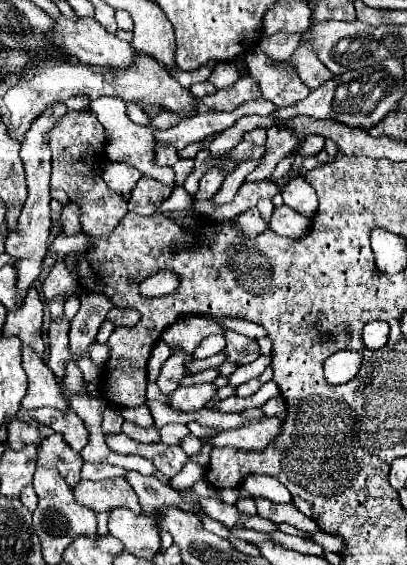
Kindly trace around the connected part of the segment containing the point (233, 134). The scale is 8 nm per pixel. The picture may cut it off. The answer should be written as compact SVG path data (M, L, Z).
M246 115L242 119L238 119L230 129L222 131L220 135L216 135L210 143L210 153L220 159L228 153L228 149L236 147L236 143L240 143L242 135L250 129L256 129L256 127L272 127L272 125L278 125L280 119L274 119L274 117L260 117L260 115Z

